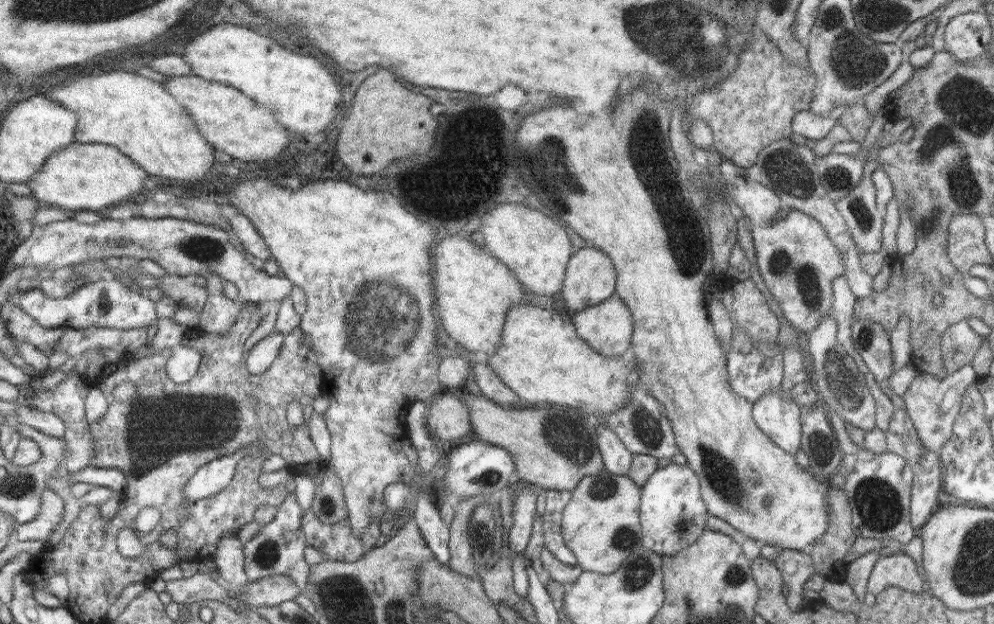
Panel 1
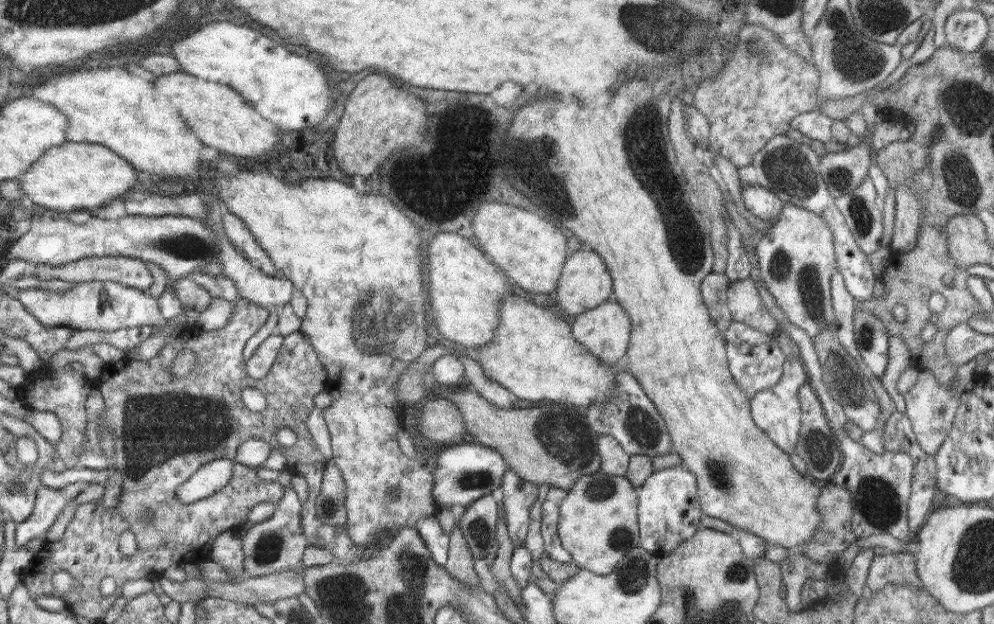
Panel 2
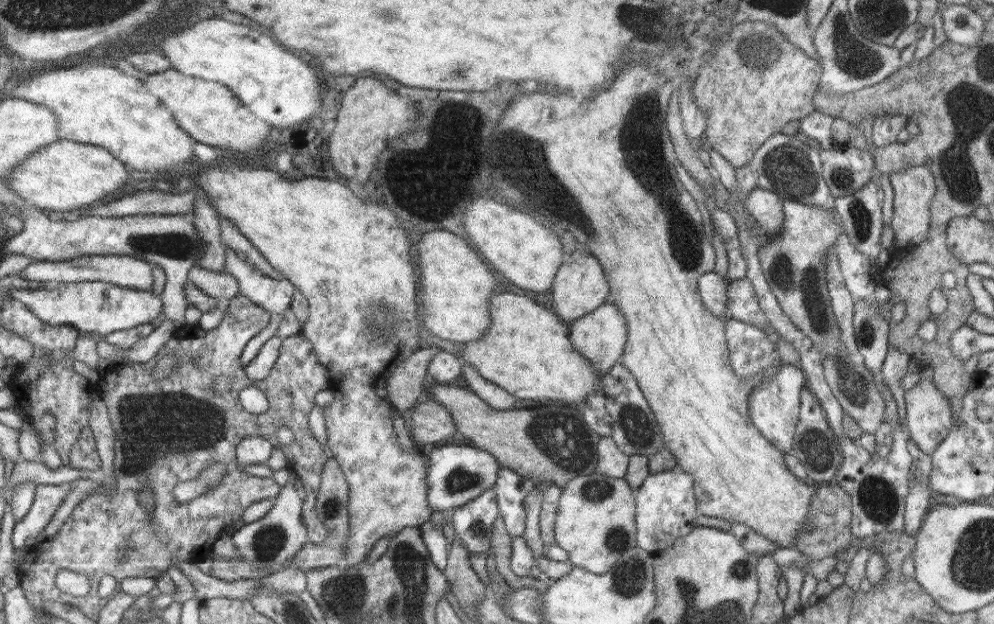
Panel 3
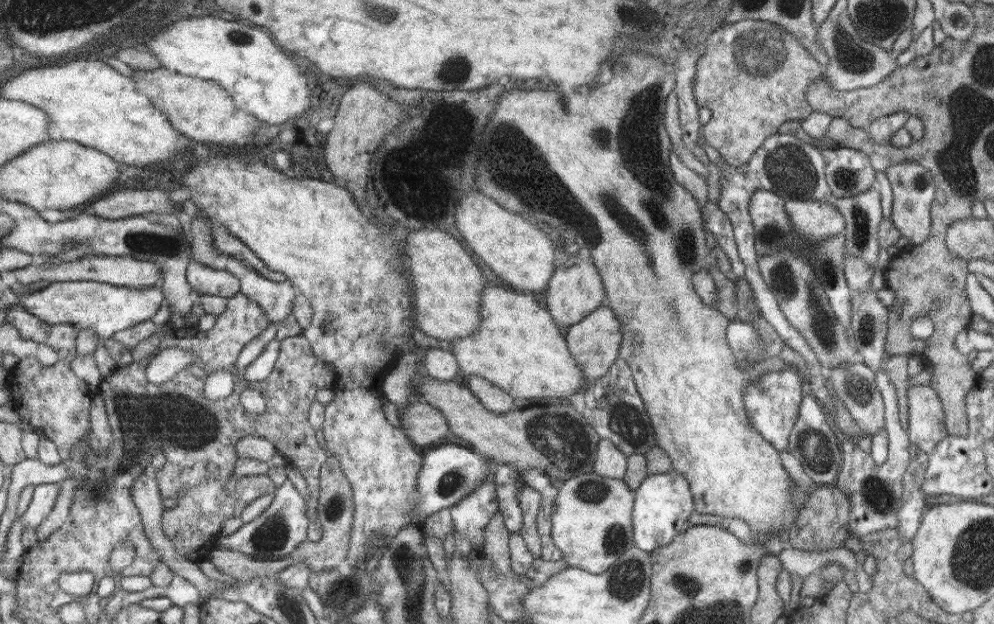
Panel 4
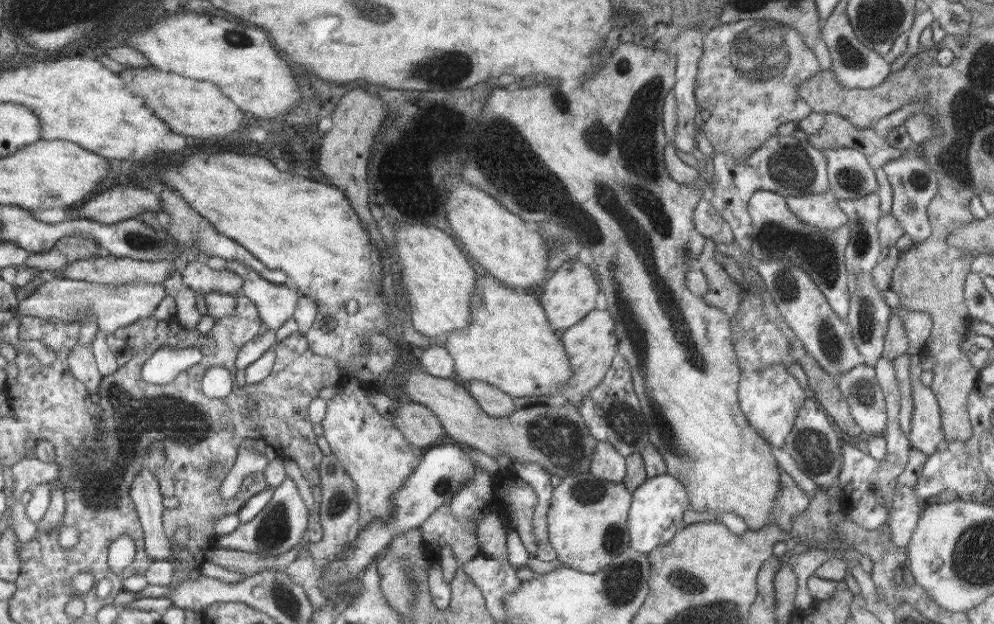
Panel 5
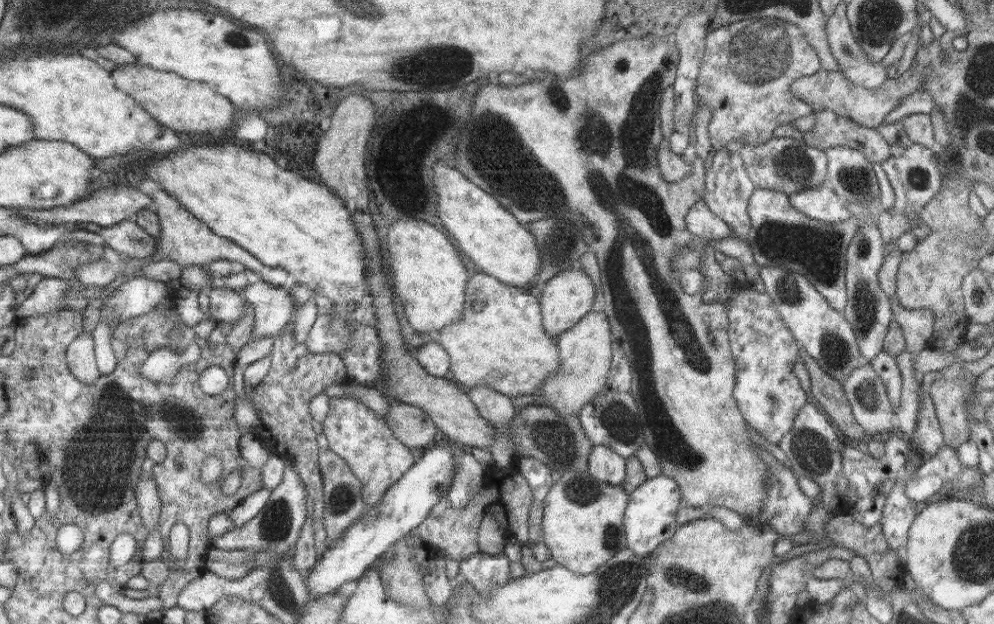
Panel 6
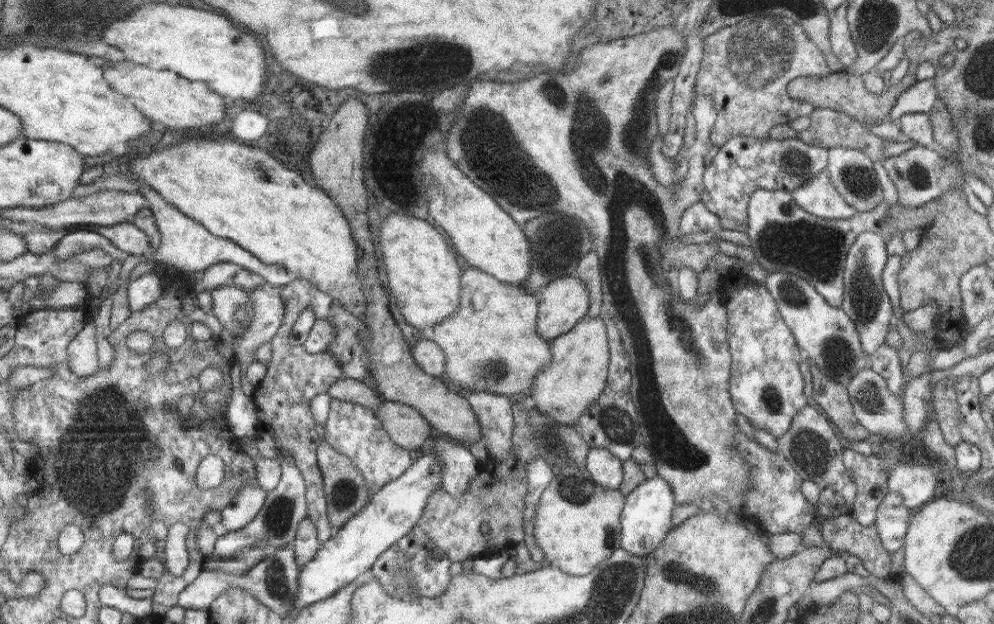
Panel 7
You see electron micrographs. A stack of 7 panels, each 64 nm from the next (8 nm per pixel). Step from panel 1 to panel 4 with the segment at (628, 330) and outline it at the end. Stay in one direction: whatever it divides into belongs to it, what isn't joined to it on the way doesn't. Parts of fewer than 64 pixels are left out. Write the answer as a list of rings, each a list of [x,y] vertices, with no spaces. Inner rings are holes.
[[[601,306],[601,308],[593,310],[591,314],[587,314],[583,320],[579,320],[577,324],[565,328],[565,340],[567,340],[569,352],[573,354],[573,360],[577,360],[581,372],[585,374],[585,378],[589,378],[587,386],[591,386],[595,380],[605,376],[609,372],[609,368],[619,358],[619,350],[621,350],[621,344],[623,344],[621,322],[613,314],[613,308]]]

